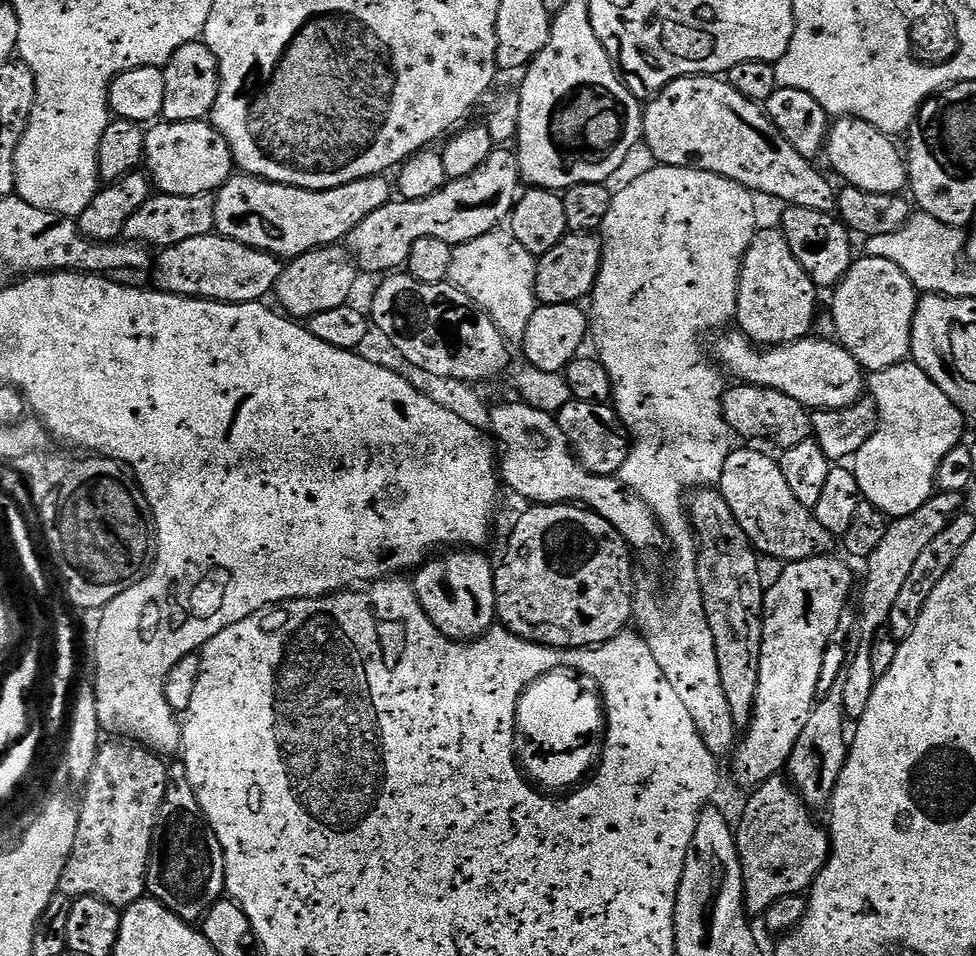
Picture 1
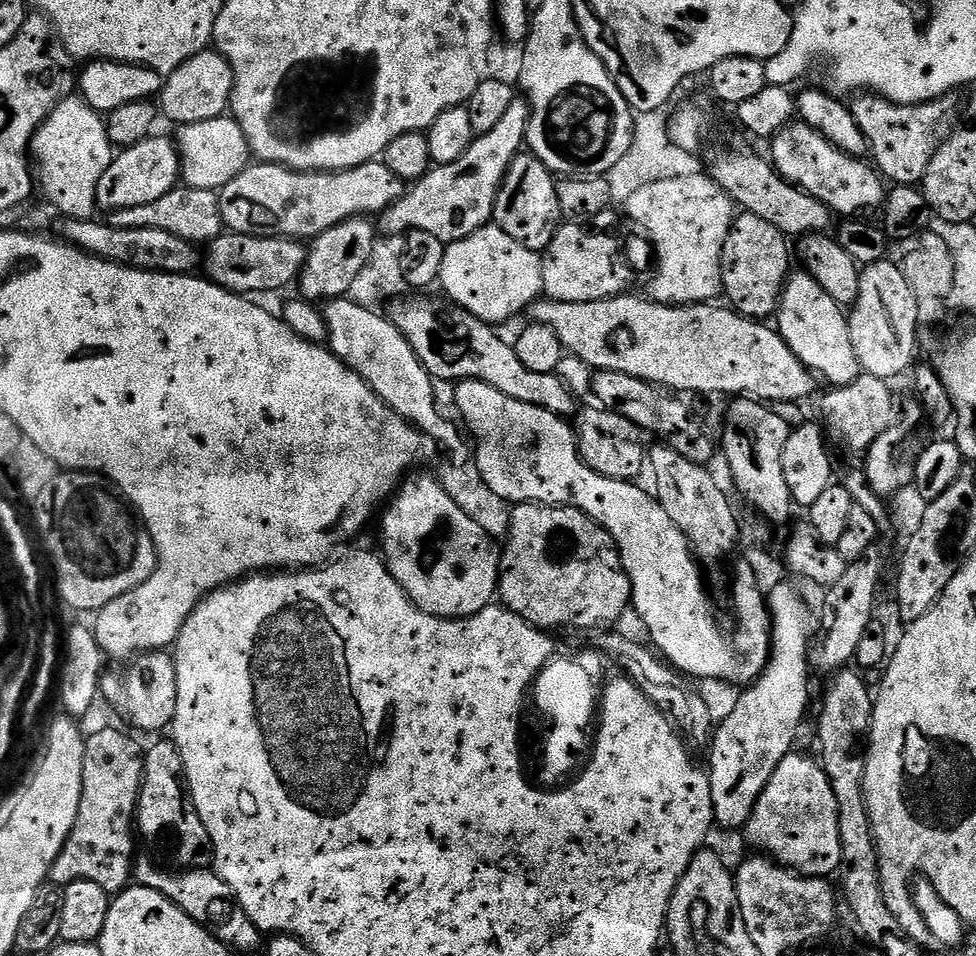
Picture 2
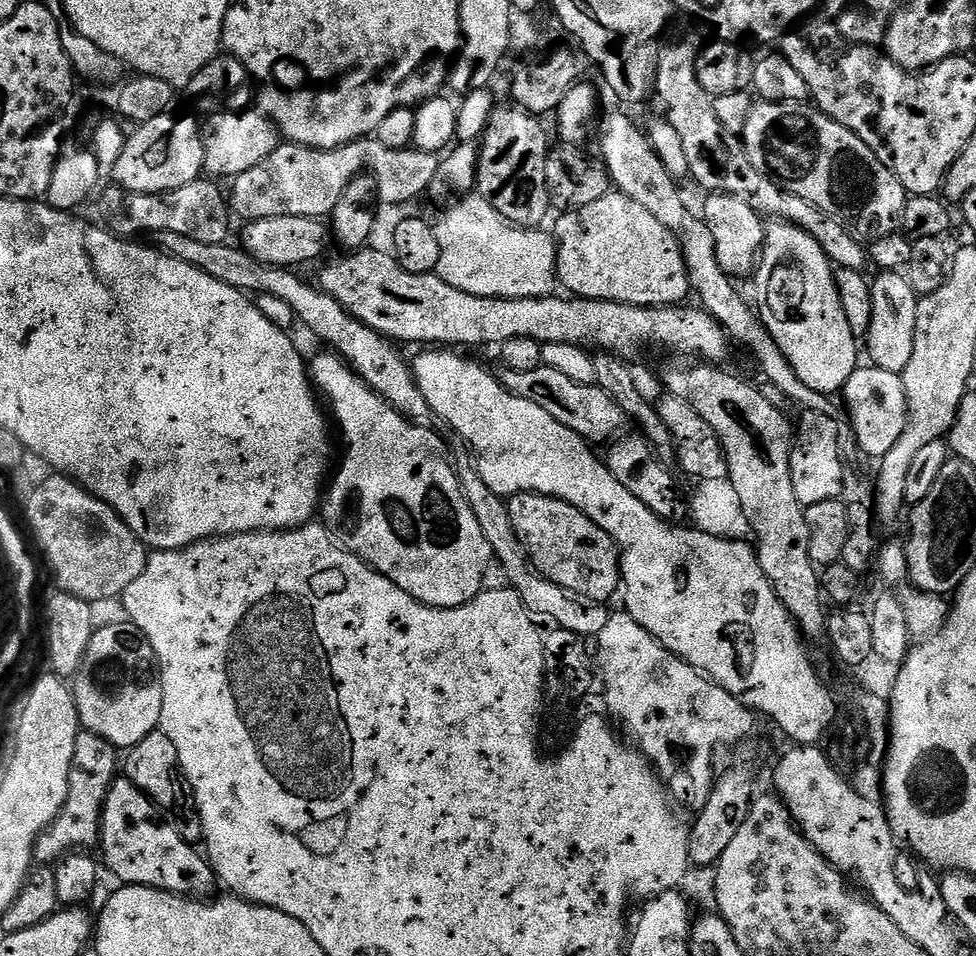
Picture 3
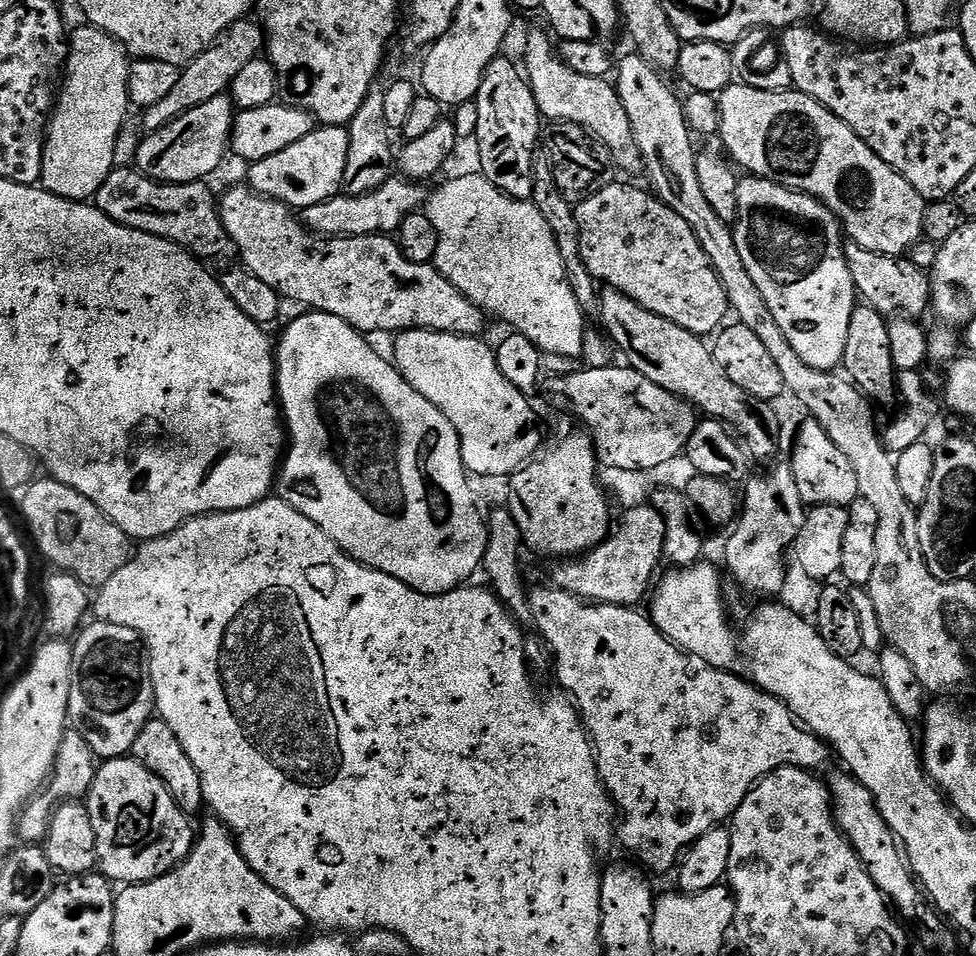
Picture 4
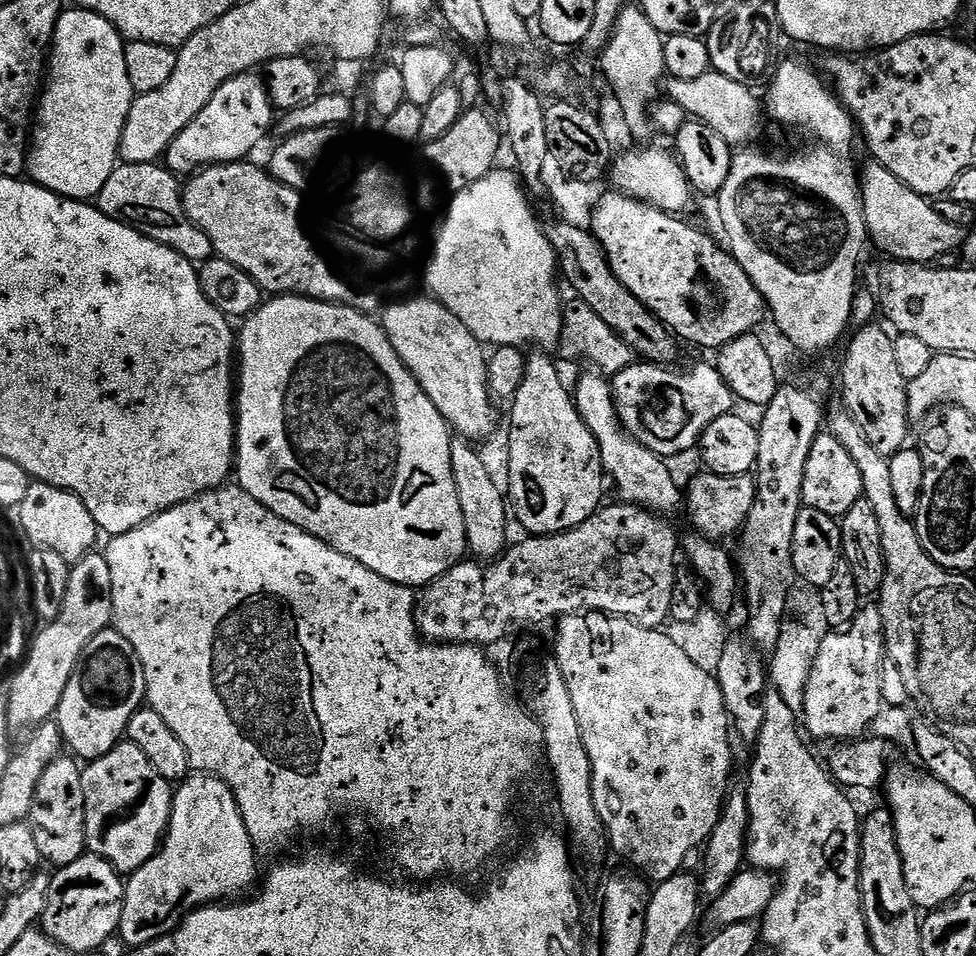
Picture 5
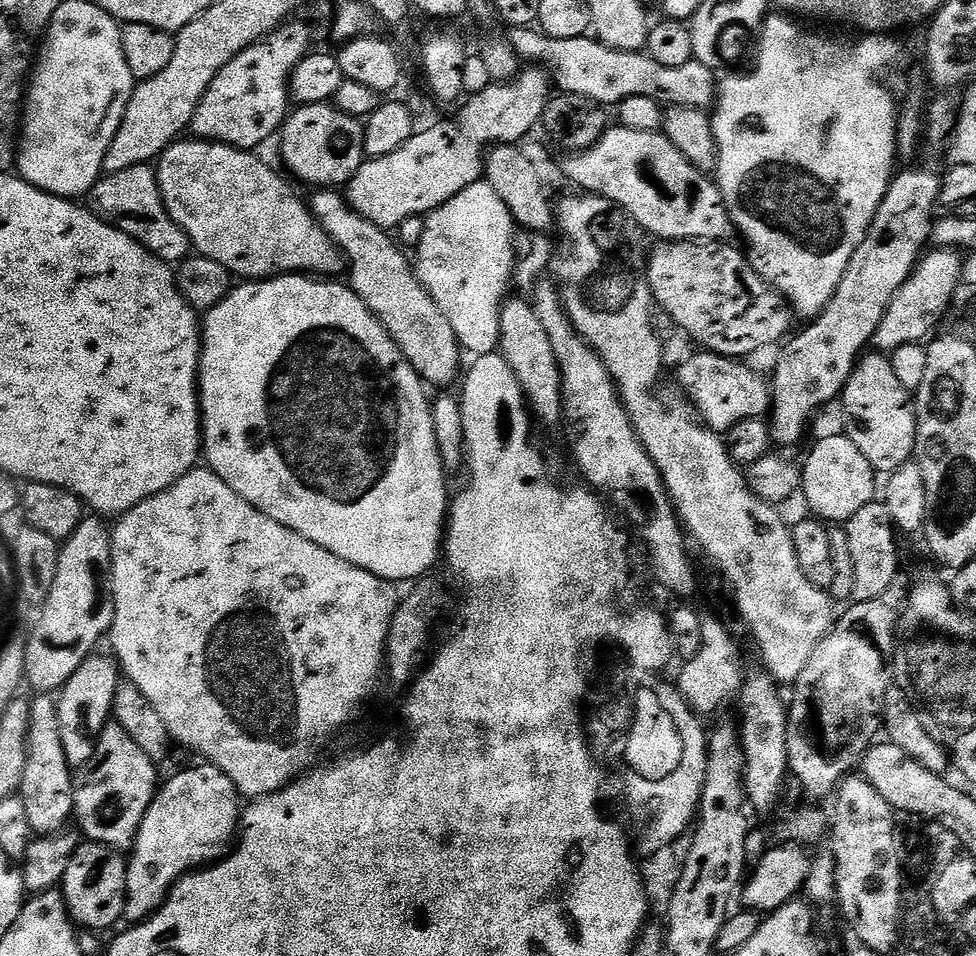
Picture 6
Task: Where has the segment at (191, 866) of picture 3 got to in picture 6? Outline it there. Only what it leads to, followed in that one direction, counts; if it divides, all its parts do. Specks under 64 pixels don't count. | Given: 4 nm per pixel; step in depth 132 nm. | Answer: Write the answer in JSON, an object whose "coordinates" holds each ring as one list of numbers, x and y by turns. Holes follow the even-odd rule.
{"coordinates":[[110,722,104,728,103,734,97,740,95,754,88,764,82,768,75,779,75,823,80,823,79,831,85,832,87,839,94,844,105,844,107,848,117,850,131,849,136,843,136,835,142,826,142,818,146,818,146,810,152,805,160,785,157,765,146,757,141,749,136,745,134,738,127,734,122,726,115,722]]}

